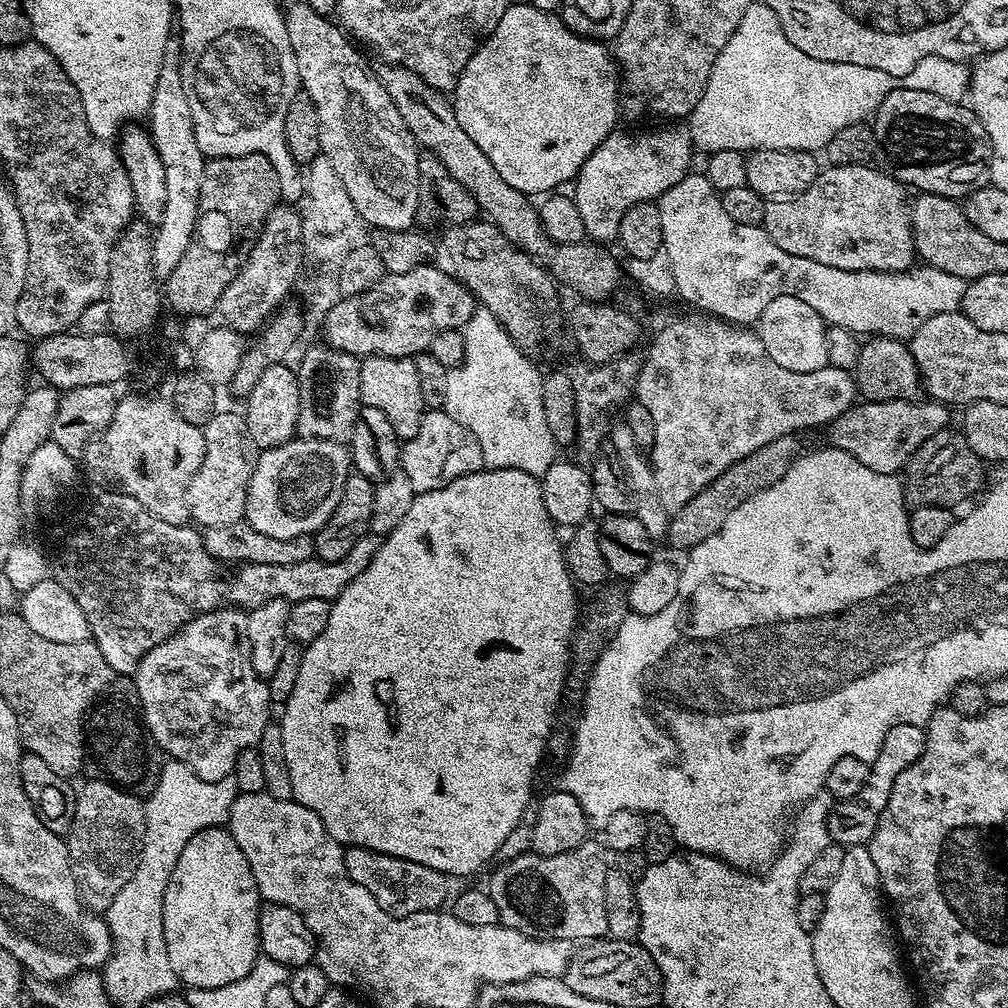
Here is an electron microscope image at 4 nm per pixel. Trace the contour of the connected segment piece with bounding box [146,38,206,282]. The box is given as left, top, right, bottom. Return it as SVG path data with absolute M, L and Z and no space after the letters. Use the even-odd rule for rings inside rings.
M170 38L166 42L162 70L158 70L158 86L154 86L146 124L166 173L166 210L162 213L162 222L155 225L152 238L154 274L157 281L164 282L174 266L182 262L182 254L186 254L186 246L190 246L190 238L196 229L206 163L202 150L198 150L198 138L194 138L194 118L190 118L190 102L182 87L179 39Z

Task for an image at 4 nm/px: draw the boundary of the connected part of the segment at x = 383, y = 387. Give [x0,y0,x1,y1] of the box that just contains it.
[360,356,426,442]

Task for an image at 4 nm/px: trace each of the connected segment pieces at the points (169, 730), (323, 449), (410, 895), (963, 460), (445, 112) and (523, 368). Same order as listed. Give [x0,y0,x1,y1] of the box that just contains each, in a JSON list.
[[134,608,272,782],[244,438,349,538],[344,848,449,916],[902,427,985,509],[375,62,620,302],[443,307,558,477]]

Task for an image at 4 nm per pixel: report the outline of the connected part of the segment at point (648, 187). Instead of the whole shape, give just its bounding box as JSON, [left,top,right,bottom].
[574,122,692,242]

